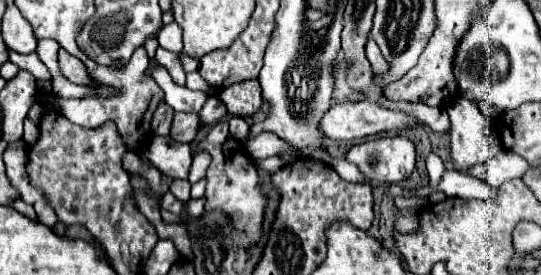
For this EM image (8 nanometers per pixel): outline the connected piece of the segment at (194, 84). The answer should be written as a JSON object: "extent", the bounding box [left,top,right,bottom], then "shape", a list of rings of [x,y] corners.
{"extent":[186,72,214,94],"shape":[[[188,72],[186,74],[186,88],[190,88],[190,90],[204,90],[208,94],[214,94],[214,90],[210,90],[210,86],[206,86],[206,82],[202,82],[202,76],[198,72]]]}

